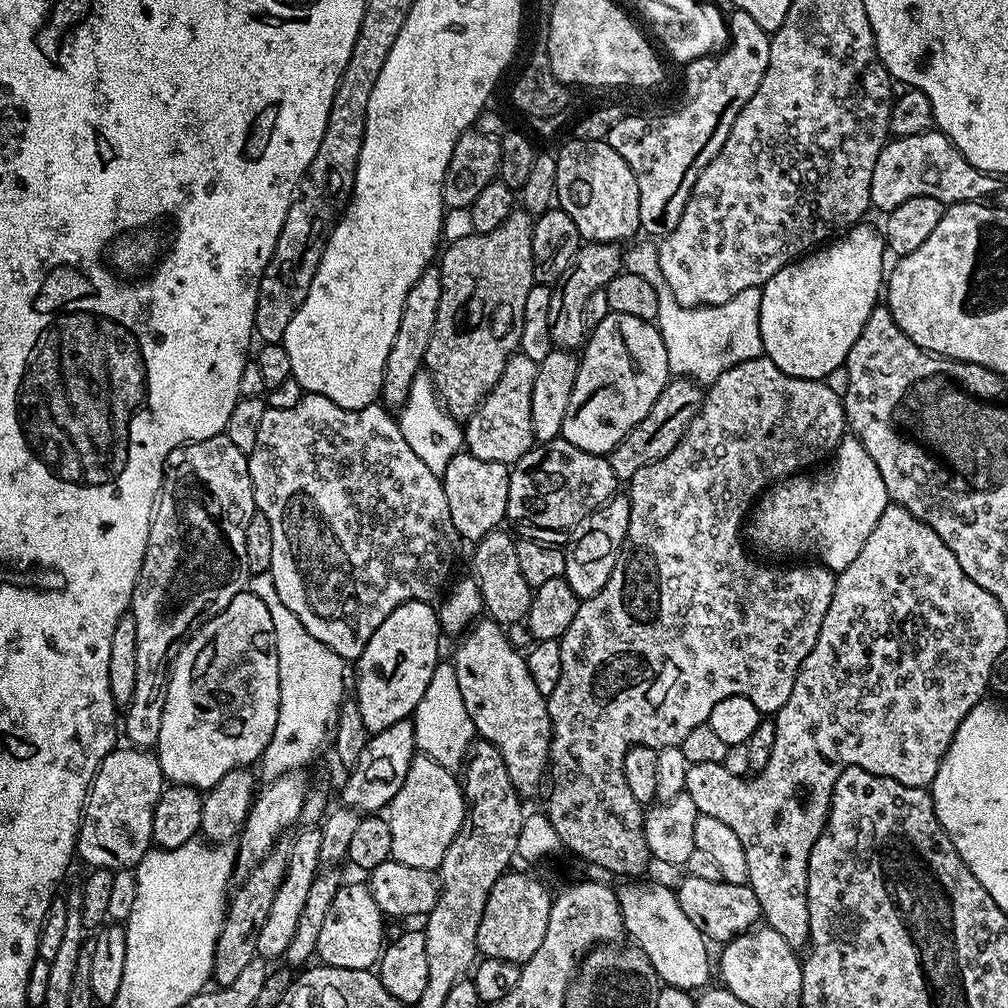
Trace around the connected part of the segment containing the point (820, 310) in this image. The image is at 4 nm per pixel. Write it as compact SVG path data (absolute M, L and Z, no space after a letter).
M861 222L852 225L843 235L825 243L819 250L809 251L799 260L778 270L778 274L770 277L760 289L763 355L772 360L778 370L803 380L824 380L832 370L847 365L850 346L858 342L858 334L862 334L866 318L870 318L878 306L879 300L876 299L879 296L881 299L882 285L886 280L884 256L886 245L881 229L871 228L868 222Z

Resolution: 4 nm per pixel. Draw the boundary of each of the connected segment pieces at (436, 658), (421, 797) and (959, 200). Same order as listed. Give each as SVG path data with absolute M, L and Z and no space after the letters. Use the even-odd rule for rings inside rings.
M411 600L398 606L398 610L394 610L394 614L390 614L390 618L386 618L386 622L378 626L378 630L374 630L370 642L366 642L366 650L362 650L360 659L355 661L356 692L354 692L354 699L358 702L358 710L362 710L362 722L366 722L369 733L381 732L394 726L394 722L409 719L415 713L416 707L420 705L421 698L426 694L434 670L442 660L440 656L440 636L442 637L440 617L437 609L432 607L433 605L426 600Z
M417 754L412 757L410 770L406 774L406 782L402 782L402 790L394 794L386 809L386 819L390 826L390 842L392 843L391 859L402 862L406 866L414 866L418 870L432 872L439 869L442 858L446 858L446 850L450 850L450 842L454 842L454 834L464 821L466 801L461 781L456 780L449 769L443 768L429 756Z
M933 130L930 132L923 132L922 134L910 134L909 136L898 136L889 139L888 143L885 144L884 149L878 154L878 162L874 162L874 174L870 178L870 198L872 199L871 207L873 209L881 208L881 213L887 214L894 210L894 206L902 206L902 202L906 202L906 198L938 198L944 205L949 204L971 204L973 202L983 201L988 198L988 195L996 188L997 177L995 175L978 170L974 166L970 166L970 162L966 162L966 158L962 153L953 146L950 142L950 138L946 138L943 132L939 130Z

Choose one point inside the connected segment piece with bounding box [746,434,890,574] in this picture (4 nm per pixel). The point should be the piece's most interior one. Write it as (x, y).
(828, 515)

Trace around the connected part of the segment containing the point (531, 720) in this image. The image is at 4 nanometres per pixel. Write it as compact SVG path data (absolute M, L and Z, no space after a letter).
M481 619L459 637L460 645L450 656L450 663L458 674L458 690L462 690L466 714L470 714L470 722L474 722L477 737L489 740L498 754L502 754L517 792L528 798L539 790L543 780L545 783L550 768L548 752L552 748L552 723L548 701L538 686L534 686L534 678L530 678L525 653L515 652L504 632L507 631L495 620Z

